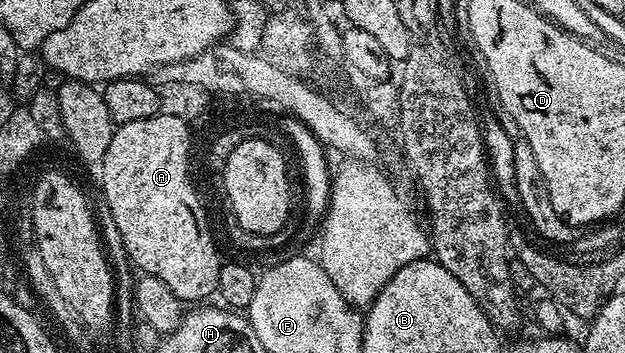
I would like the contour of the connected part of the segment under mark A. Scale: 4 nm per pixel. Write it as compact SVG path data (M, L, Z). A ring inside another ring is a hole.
M159 112L150 119L138 119L138 123L126 123L119 126L113 132L110 139L110 147L106 147L106 155L104 156L100 169L100 181L104 184L104 195L102 201L109 205L110 213L113 215L114 223L117 224L118 231L121 233L122 243L127 253L127 260L131 262L137 269L140 268L141 274L149 273L154 275L154 279L162 279L162 283L166 283L166 287L170 287L170 291L174 291L174 295L178 295L178 299L185 303L204 303L208 296L213 296L218 287L218 271L222 264L222 257L216 254L216 241L212 238L212 229L210 217L200 214L200 205L196 205L196 197L192 197L192 189L188 185L188 177L184 177L184 153L188 153L188 146L194 141L194 135L188 130L189 122L182 118L176 117L168 112Z

